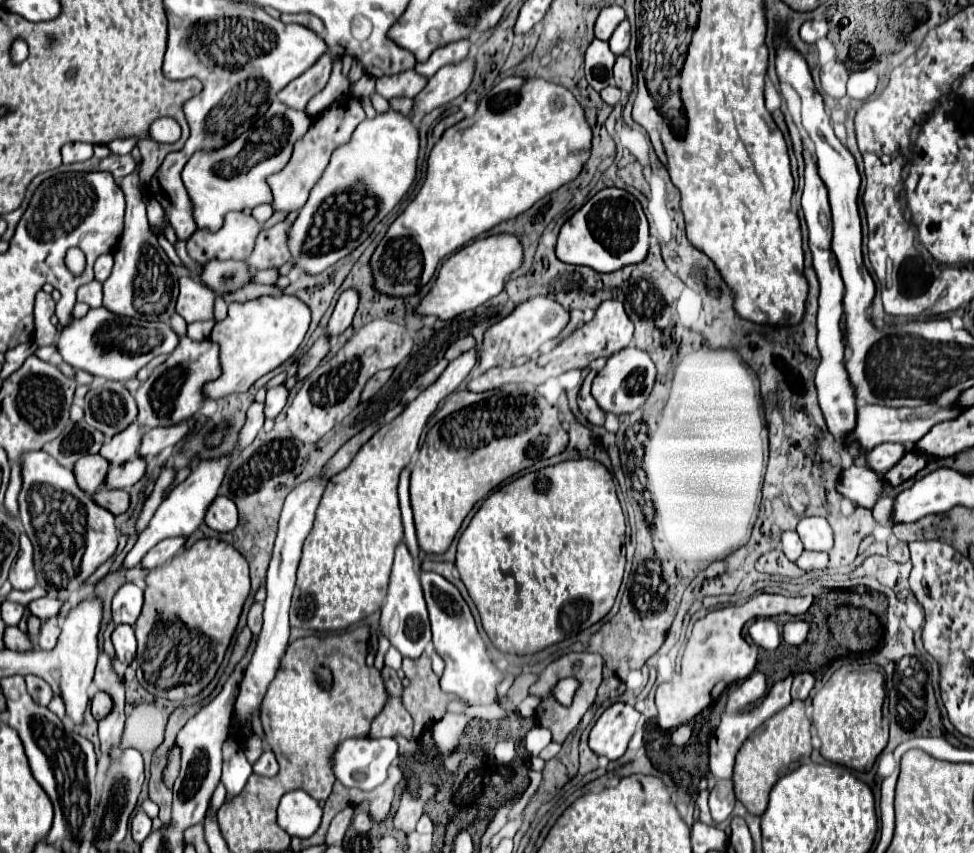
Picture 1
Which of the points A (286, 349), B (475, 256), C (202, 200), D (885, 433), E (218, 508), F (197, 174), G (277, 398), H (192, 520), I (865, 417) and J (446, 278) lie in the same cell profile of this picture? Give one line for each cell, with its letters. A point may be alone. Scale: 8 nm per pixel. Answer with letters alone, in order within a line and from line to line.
A
B J
C F
D I
E
G
H

